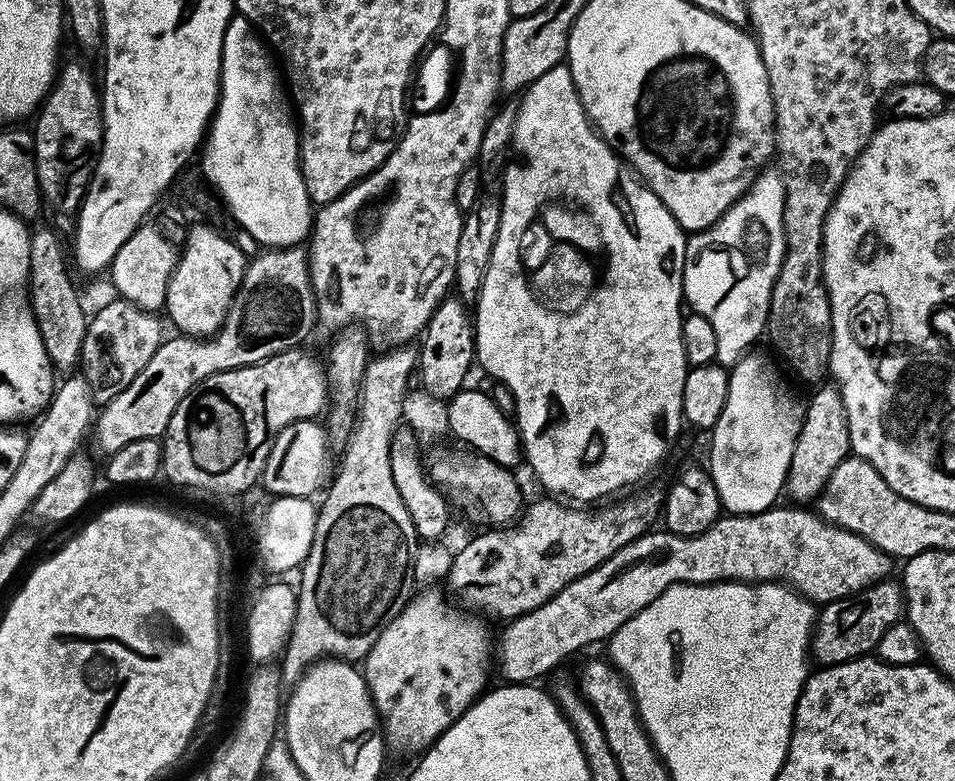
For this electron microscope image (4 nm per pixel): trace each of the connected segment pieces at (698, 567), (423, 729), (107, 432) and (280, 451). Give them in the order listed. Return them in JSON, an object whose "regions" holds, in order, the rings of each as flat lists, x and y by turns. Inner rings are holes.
{"regions":[[[773,506,758,514,750,514,749,516,734,516,731,514,721,515,719,520,715,520,709,528,702,534,697,536,679,536,667,530,649,530,643,536,639,536,634,542,630,542,626,546,622,546,610,558,606,558,606,562,602,562,594,570,590,570,582,578,578,578,574,582,570,582,570,586,566,586,552,600,548,600,542,606,538,606,529,612,523,612,503,625,504,633,500,636,500,641,495,641,494,644,494,664,500,667,500,672,504,675,505,681,514,684,526,684,529,682,539,681,539,676,544,676,547,672,552,671,558,664,562,663,571,652,579,650,583,644,596,644,607,641,615,632,620,629,626,622,630,622,630,618,634,618,642,610,646,610,646,606,650,606,650,602,654,602,668,588,673,588,676,584,719,584,721,582,783,582,787,587,797,591,805,600,811,600,817,605,823,606,829,604,831,600,837,600,843,596,852,596,856,592,861,592,863,588,868,588,878,580,885,579,889,575,888,572,894,564,893,557,887,556,882,550,878,550,870,542,866,542,864,538,853,532,847,532,844,528,839,528,836,524,830,524,823,520,815,511,809,510,804,506,788,506,792,508,780,508,781,506]],[[424,590,420,592,422,593,421,596,416,596,413,600,411,597,405,603,403,610,392,617,392,621,386,626,386,630,380,633,379,638,374,642,374,646,362,661,362,675,365,684,368,686,368,695,372,698,377,717,382,721,382,735,391,751,393,748,396,752,416,752,415,754,420,754,431,748,434,741,478,699,486,688,484,683,488,680,488,664,490,668,490,640,488,644,488,632,484,629,485,621,475,615,465,614,460,610,454,612,451,606,434,591,436,590]],[[293,246,261,251,249,259,240,289,232,299,232,309,226,314,223,326,213,336,197,338,176,334,173,335,173,340,165,339,158,346,154,358,146,362,142,374,138,374,138,378,134,378,134,382,130,382,130,386,126,386,122,394,107,401,101,407,104,408,101,412,99,409,94,420,97,446,104,451,105,457,109,457,122,450,122,446,138,442,138,438,163,437,166,426,170,426,170,418,174,418,174,410,178,410,178,402,182,402,182,398,186,398,186,394,190,394,190,390,198,387,207,376,235,368,245,368,251,364,261,364,262,361,282,354,290,347,303,345,303,340,311,334,312,328,316,327,316,299,312,293,305,249]],[[296,420,286,430,276,435,270,454,266,458,262,488,277,496,315,497,315,492,325,487,329,479,328,454,330,455,329,433,316,420]]]}

